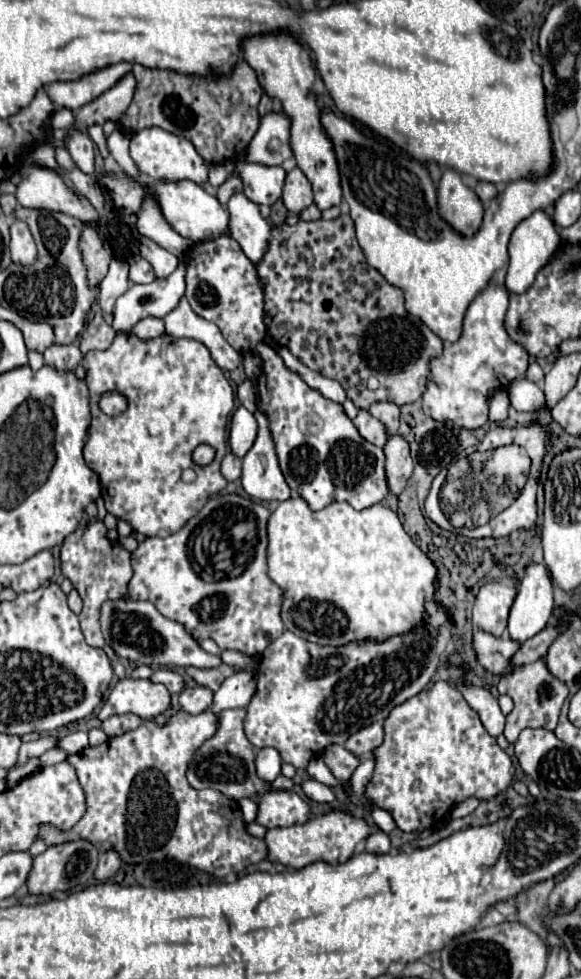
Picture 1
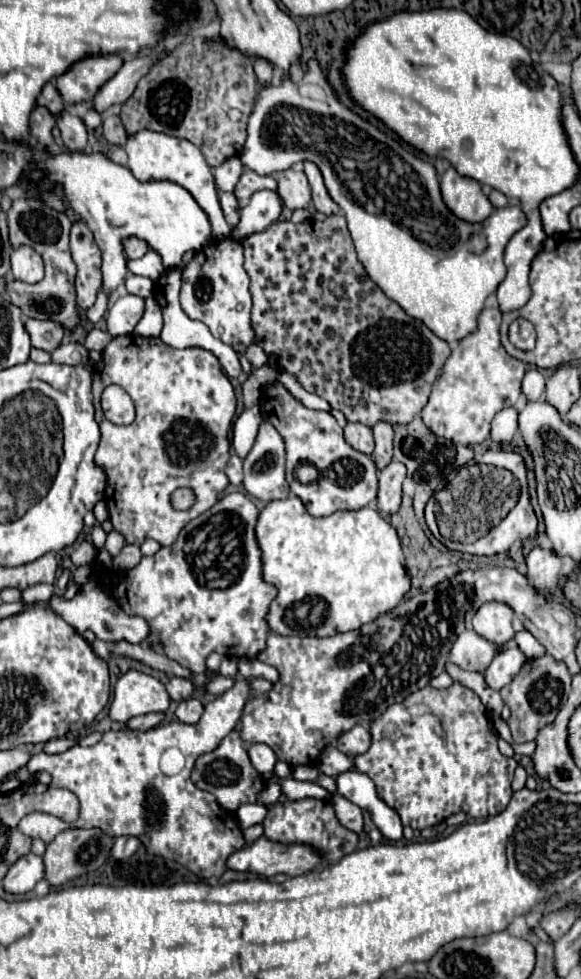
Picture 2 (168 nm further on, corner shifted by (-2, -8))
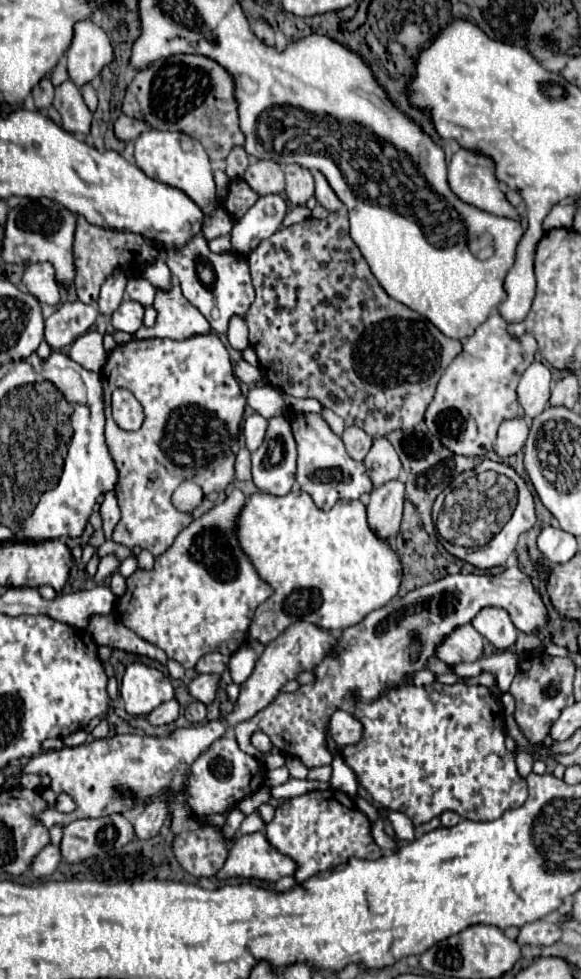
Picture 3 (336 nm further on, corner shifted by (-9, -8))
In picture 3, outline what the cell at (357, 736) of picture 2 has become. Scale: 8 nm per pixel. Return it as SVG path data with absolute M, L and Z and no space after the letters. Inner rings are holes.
M337 709L337 713L333 713L333 717L329 719L329 731L331 731L333 741L339 747L353 745L363 735L361 723L349 711L345 711L345 709Z

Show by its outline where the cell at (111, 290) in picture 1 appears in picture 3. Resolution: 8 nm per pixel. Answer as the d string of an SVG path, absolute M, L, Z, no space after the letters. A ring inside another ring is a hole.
M67 301L45 321L45 341L51 349L63 349L83 335L97 319L97 309L81 301Z

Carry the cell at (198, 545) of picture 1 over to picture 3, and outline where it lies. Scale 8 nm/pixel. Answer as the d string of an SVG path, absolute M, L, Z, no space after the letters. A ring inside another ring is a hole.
M233 489L221 505L213 507L203 517L185 527L177 535L177 541L163 555L155 557L153 569L137 569L127 579L127 591L115 605L115 611L123 625L135 631L141 639L163 649L169 659L179 661L185 669L193 669L199 657L207 653L219 651L223 655L231 655L241 645L245 645L249 641L247 633L255 609L273 593L273 589L257 575L255 567L241 551L233 533L237 515L245 505L245 499L247 497L239 489Z

